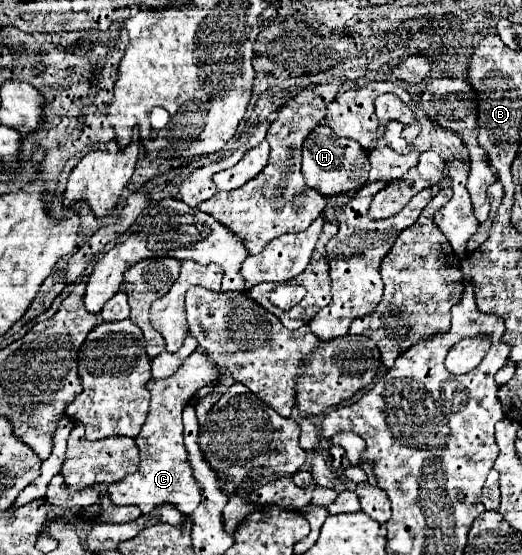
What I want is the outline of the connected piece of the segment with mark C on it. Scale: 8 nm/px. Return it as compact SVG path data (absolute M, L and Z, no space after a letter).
M195 350L183 366L169 378L149 380L147 388L151 392L151 410L149 416L135 438L141 454L139 470L121 482L109 486L109 496L115 504L137 504L143 514L151 512L155 506L169 502L177 506L181 514L191 514L201 502L201 488L193 478L193 468L189 464L189 456L183 444L183 422L181 410L203 386L211 384L217 376L217 370L207 360L203 350Z

